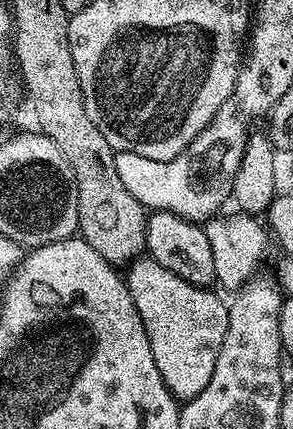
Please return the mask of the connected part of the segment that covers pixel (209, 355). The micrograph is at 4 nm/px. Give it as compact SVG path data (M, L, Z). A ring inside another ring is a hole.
M140 256L130 263L125 281L133 296L133 304L137 304L137 312L147 329L149 348L153 352L153 361L157 363L157 372L161 372L165 388L176 400L196 398L205 392L205 384L209 384L209 376L213 376L219 349L229 328L228 303L224 299L222 302L214 294L214 289L194 286L189 284L189 280L181 280L181 276L173 276L169 268L161 268L161 264L154 262L150 256Z

